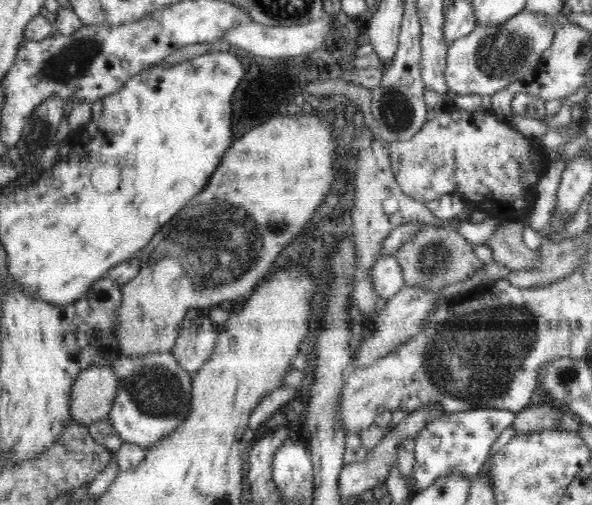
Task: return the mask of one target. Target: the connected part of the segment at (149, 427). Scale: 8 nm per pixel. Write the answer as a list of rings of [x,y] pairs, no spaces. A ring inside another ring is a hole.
[[[172,352],[148,353],[142,357],[120,354],[111,367],[119,385],[107,418],[124,443],[147,448],[186,420],[191,409],[193,374],[178,364]]]

